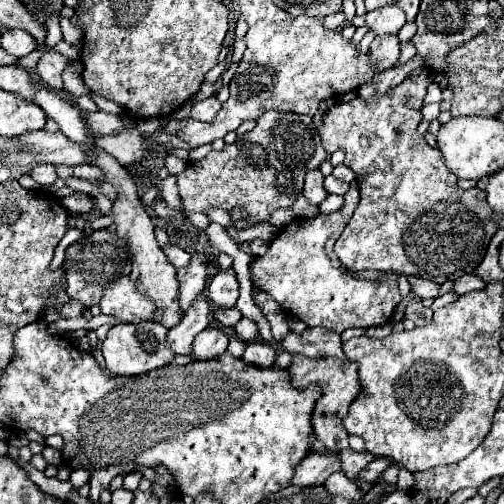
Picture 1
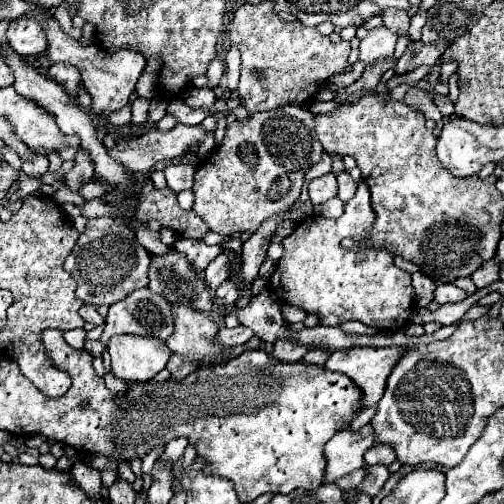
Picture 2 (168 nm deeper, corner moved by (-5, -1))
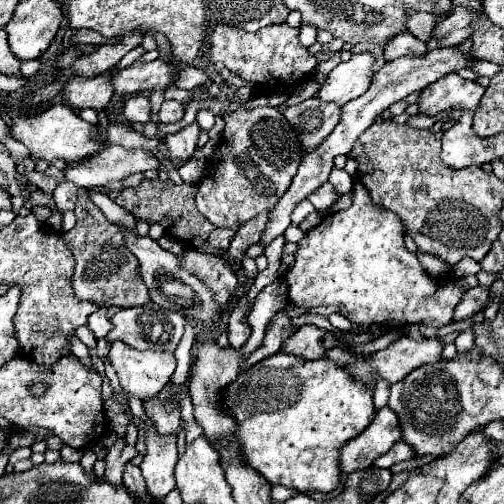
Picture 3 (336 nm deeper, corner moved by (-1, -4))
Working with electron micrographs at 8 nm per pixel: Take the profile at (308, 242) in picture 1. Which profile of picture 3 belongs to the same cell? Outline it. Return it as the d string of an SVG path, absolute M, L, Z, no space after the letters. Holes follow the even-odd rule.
M361 182L353 186L353 204L325 216L297 246L295 264L283 276L289 302L301 308L337 306L357 326L383 324L393 328L415 322L445 326L453 320L453 308L465 292L453 280L437 284L425 274L417 256L407 252L403 244L401 220L373 204Z

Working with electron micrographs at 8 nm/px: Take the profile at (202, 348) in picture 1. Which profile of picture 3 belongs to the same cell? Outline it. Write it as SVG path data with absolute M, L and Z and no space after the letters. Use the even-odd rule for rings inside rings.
M241 298L241 302L235 306L235 310L231 312L231 318L229 318L229 342L233 348L241 348L251 334L251 328L243 322L245 308L247 308L247 300Z

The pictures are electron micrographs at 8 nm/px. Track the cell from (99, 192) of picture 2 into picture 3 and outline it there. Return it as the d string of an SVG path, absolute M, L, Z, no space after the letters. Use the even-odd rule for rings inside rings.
M61 182L55 192L53 192L53 198L55 198L55 206L59 210L73 210L75 208L75 200L77 200L77 192L79 192L79 186L71 184L71 182Z

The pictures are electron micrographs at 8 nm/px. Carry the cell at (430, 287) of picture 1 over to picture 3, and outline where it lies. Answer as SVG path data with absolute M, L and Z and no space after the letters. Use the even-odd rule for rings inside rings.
M481 286L467 290L467 292L461 296L459 304L455 306L453 318L455 318L455 320L471 318L473 314L477 314L477 312L483 308L483 304L487 302L487 296L489 296L489 290L485 290L485 288L481 288Z

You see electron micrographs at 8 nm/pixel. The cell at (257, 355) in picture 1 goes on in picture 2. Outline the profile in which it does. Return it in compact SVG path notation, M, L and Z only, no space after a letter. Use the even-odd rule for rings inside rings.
M279 339L279 341L275 341L271 355L283 363L295 363L295 361L301 361L307 351L309 351L307 345L301 345L293 339Z

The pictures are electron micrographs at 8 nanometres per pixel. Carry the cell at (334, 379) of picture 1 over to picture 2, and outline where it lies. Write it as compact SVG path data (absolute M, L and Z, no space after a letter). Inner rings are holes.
M355 345L351 349L341 349L341 351L331 353L331 357L325 363L325 367L329 371L339 371L339 373L347 375L349 379L353 379L357 383L357 387L361 387L361 391L363 391L363 407L367 407L367 405L377 403L383 397L385 387L387 387L387 377L391 375L391 371L397 365L397 361L411 349L413 349L413 345L407 345L407 347L383 347L383 349Z

